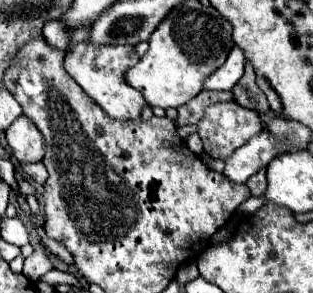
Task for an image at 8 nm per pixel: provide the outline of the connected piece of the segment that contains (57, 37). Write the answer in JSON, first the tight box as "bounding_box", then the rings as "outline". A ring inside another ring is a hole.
{"bounding_box":[43,20,69,48],"outline":[[[47,20],[45,26],[43,26],[43,36],[49,40],[51,46],[55,48],[67,48],[69,46],[69,40],[67,36],[63,36],[63,26],[57,22],[57,20]]]}

